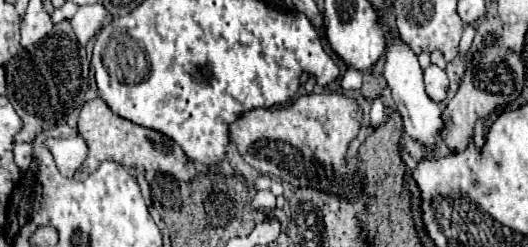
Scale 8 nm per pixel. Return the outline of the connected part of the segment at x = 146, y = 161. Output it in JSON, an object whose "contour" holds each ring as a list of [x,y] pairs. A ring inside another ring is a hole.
{"contour":[[[100,99],[88,101],[78,117],[78,133],[84,137],[88,143],[88,157],[84,163],[84,169],[88,173],[96,171],[100,163],[104,161],[116,161],[124,167],[142,167],[142,169],[154,169],[154,171],[164,171],[172,173],[172,176],[178,181],[190,181],[197,175],[194,163],[186,157],[180,145],[176,145],[170,137],[146,129],[142,125],[136,125],[124,117],[118,117],[110,111],[110,107]]]}

